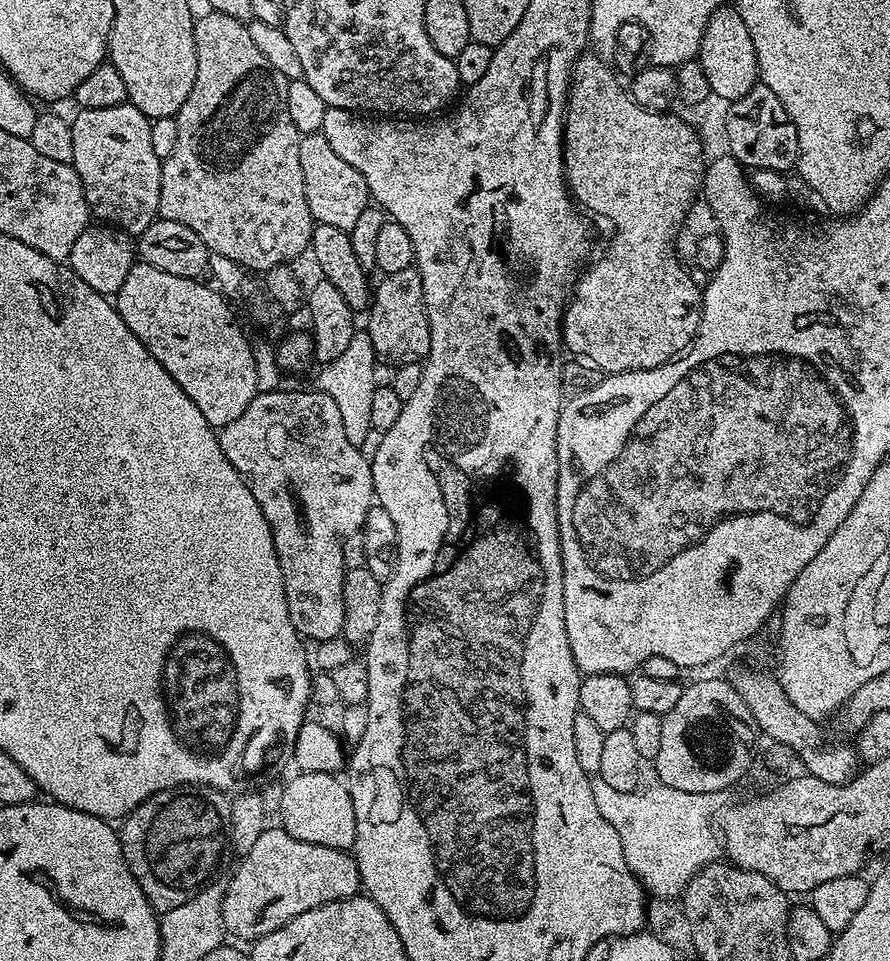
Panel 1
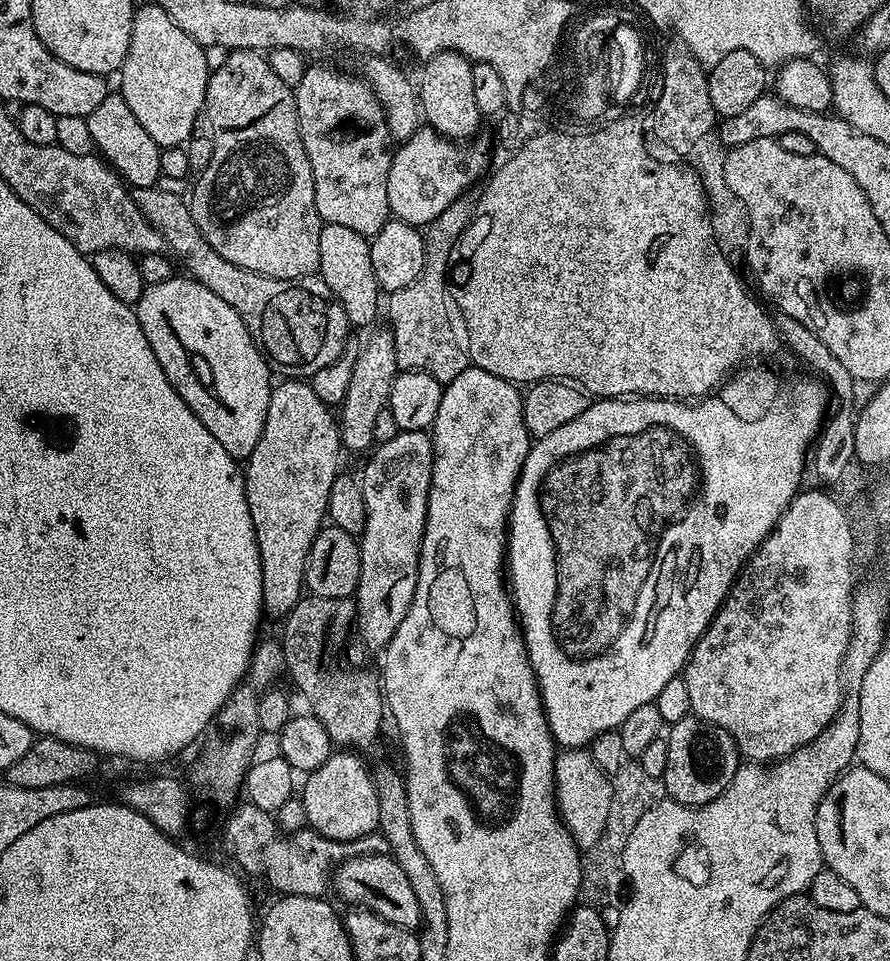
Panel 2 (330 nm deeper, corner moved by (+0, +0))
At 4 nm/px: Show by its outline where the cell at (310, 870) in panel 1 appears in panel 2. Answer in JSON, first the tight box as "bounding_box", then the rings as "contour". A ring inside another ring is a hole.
{"bounding_box":[330,855,422,930],"contour":[[[391,855],[351,856],[333,872],[330,888],[333,893],[336,891],[348,906],[365,908],[399,928],[416,930],[422,923],[414,886],[410,886],[402,866],[398,866],[398,862],[393,860]]]}

